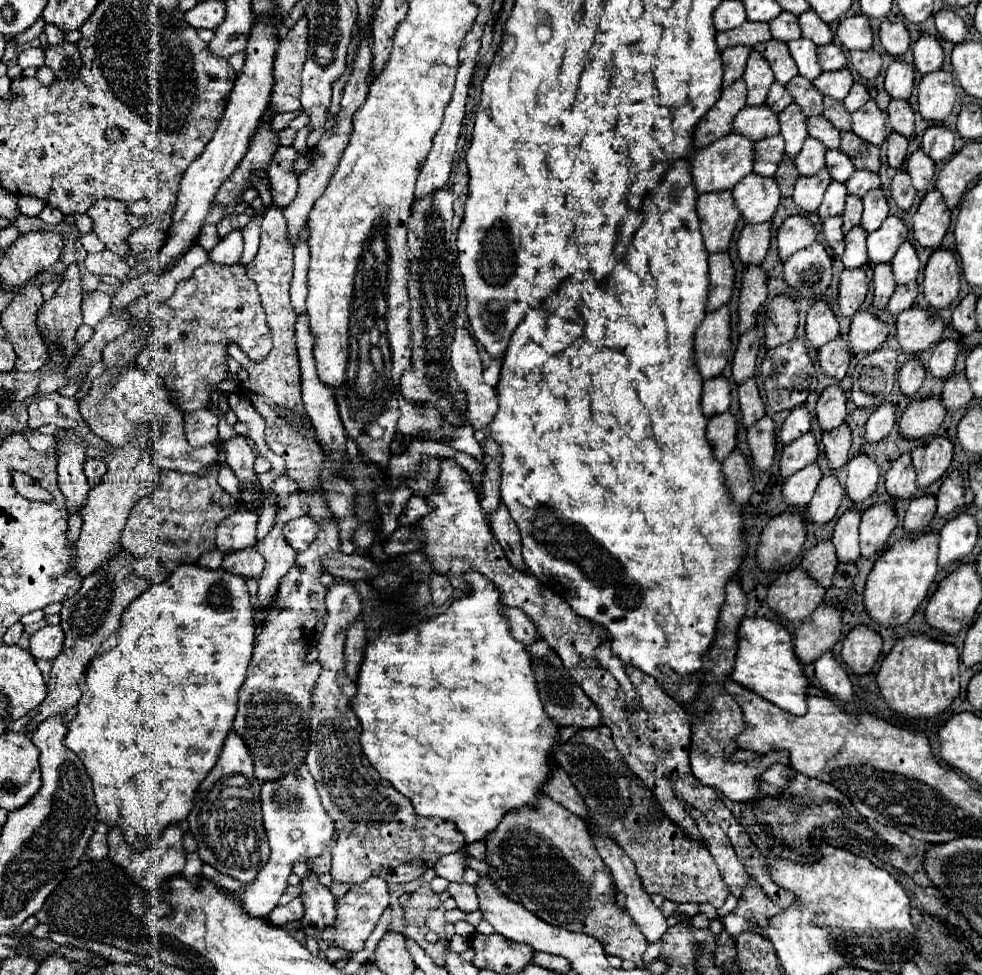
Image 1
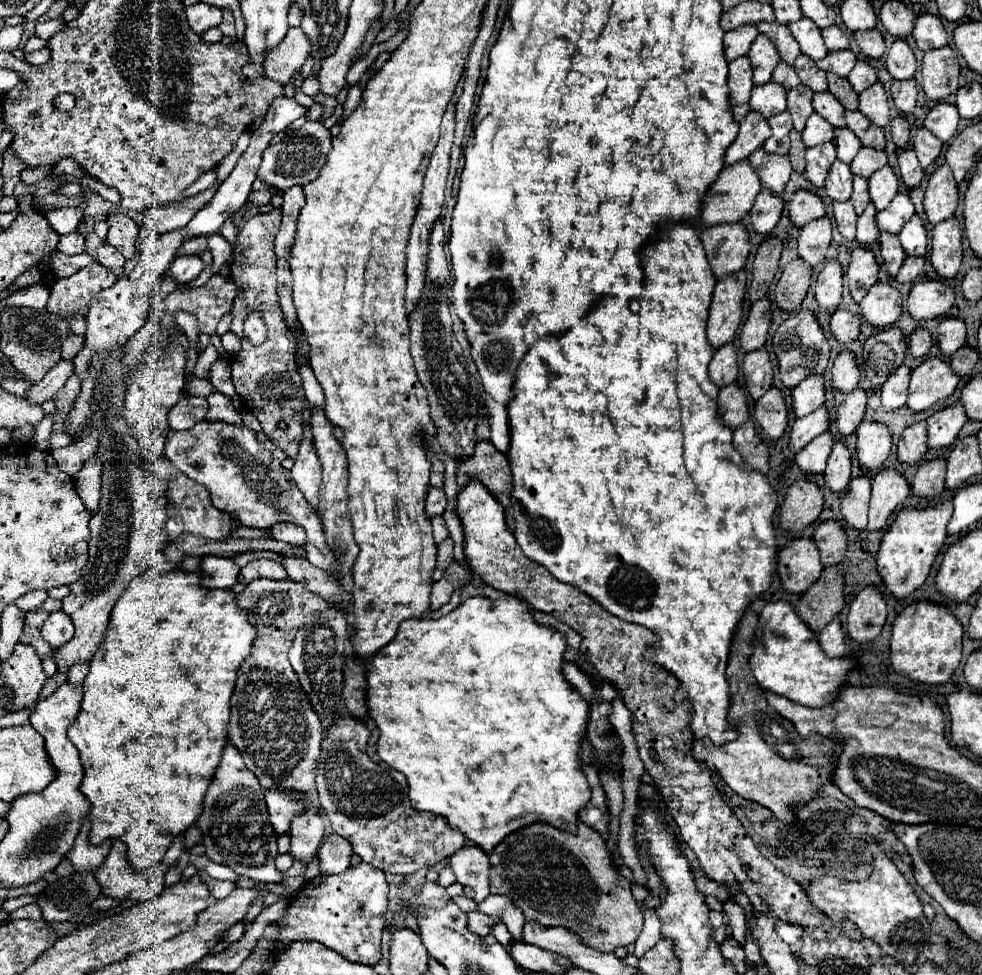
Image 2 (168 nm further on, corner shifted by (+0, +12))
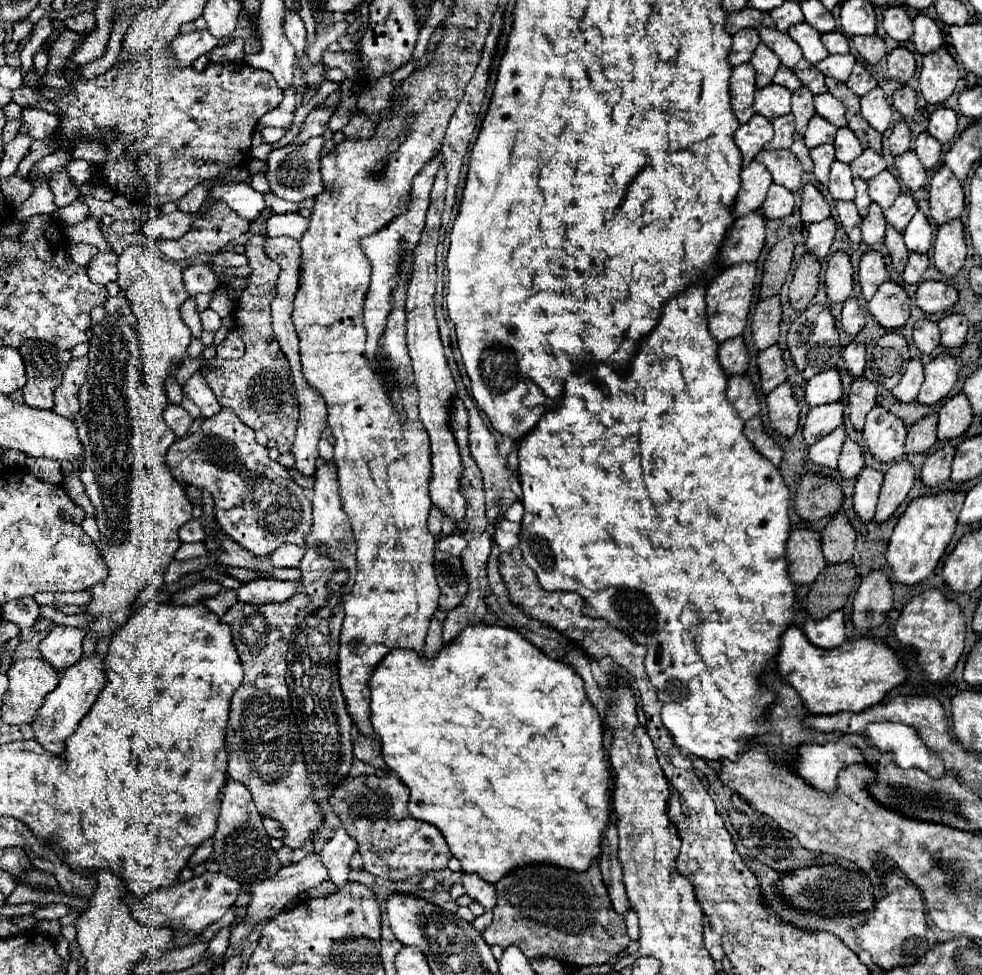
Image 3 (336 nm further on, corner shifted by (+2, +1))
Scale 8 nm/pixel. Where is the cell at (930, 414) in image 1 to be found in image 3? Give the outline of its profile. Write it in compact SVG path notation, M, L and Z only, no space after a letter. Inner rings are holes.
M938 356L924 368L924 384L918 394L918 402L924 406L936 406L944 400L958 380L958 366L952 356Z

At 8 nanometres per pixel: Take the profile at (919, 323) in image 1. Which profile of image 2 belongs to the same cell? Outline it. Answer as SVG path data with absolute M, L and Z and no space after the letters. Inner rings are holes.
M918 281L908 295L910 315L918 321L930 321L946 315L954 305L954 289L942 281Z

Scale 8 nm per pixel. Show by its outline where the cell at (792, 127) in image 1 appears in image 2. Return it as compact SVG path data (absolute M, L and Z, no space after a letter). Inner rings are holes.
M798 85L788 91L788 111L792 113L794 129L800 133L804 129L806 119L812 115L812 91L806 85Z

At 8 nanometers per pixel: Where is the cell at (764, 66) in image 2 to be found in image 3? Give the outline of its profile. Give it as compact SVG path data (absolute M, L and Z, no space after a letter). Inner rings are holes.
M758 44L750 62L756 68L756 86L764 88L764 86L772 84L772 78L780 66L780 60L766 44Z

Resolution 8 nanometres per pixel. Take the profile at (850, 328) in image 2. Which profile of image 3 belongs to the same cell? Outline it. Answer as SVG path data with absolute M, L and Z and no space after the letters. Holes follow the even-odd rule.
M846 300L844 302L840 324L842 324L842 332L850 338L856 338L856 334L862 332L862 328L866 326L866 314L856 300Z

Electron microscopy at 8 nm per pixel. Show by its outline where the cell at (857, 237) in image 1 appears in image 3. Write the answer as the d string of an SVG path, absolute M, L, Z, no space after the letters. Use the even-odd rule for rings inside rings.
M872 204L868 216L862 222L862 242L868 244L868 246L884 242L884 230L886 230L884 214L882 214L880 206Z

